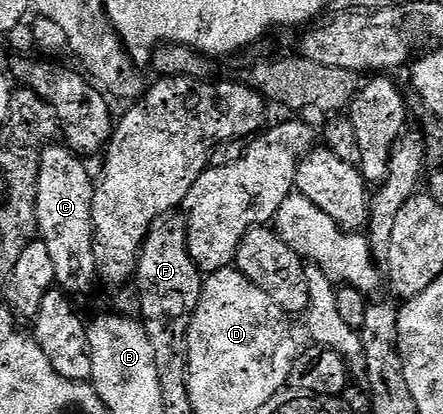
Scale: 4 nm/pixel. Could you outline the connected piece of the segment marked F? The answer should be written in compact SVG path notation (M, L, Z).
M177 214L161 215L142 242L142 250L138 252L138 270L136 272L136 294L140 304L140 319L146 328L148 337L152 341L156 352L156 373L163 385L170 383L185 384L186 381L186 353L184 344L190 322L194 316L196 305L200 301L200 293L204 282L203 272L192 261L186 244L186 221Z

